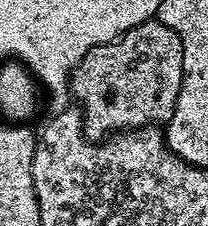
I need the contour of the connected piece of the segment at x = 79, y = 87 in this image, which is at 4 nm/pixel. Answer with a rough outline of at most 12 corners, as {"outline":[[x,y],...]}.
{"outline":[[152,19],[71,72],[93,141],[166,123],[183,48]]}

